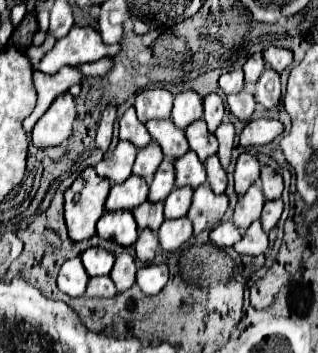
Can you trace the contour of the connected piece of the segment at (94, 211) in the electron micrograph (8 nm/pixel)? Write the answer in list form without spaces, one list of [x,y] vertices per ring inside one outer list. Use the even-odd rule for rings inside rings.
[[[86,169],[64,193],[64,213],[72,241],[84,241],[96,235],[96,223],[106,211],[104,203],[108,193],[110,183],[98,177],[94,169]]]

